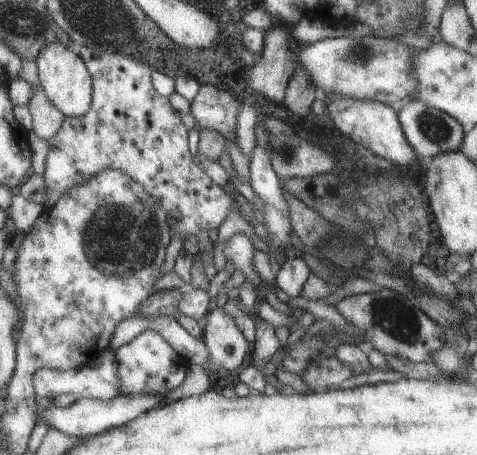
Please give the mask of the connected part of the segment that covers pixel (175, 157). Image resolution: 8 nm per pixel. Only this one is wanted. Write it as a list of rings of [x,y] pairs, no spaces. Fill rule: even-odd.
[[[96,51],[86,63],[92,76],[92,99],[88,110],[77,117],[66,117],[62,128],[49,138],[51,146],[47,158],[45,179],[47,197],[44,207],[56,204],[65,192],[74,186],[85,183],[91,176],[97,175],[102,169],[114,169],[141,184],[150,196],[153,196],[166,211],[170,229],[185,236],[196,234],[200,228],[215,229],[224,220],[226,210],[230,206],[228,193],[216,186],[194,162],[186,146],[186,128],[180,122],[180,114],[170,108],[168,98],[156,94],[150,84],[150,68],[138,62],[138,55],[130,52]],[[174,210],[178,216],[172,216]]]

